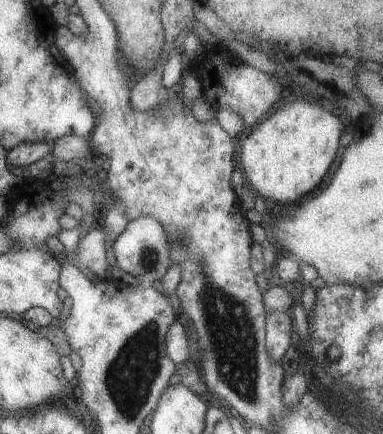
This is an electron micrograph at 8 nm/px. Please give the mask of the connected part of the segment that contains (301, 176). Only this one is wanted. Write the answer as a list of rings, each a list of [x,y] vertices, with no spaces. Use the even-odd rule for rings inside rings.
[[[294,100],[286,102],[276,110],[271,110],[266,114],[246,137],[240,150],[240,164],[244,170],[246,180],[252,185],[259,196],[268,200],[278,200],[278,204],[290,204],[294,200],[308,194],[314,190],[324,174],[330,170],[329,166],[336,158],[338,144],[340,144],[340,120],[337,116],[337,110],[330,107],[330,112],[319,106],[320,104],[311,104],[306,100]]]

